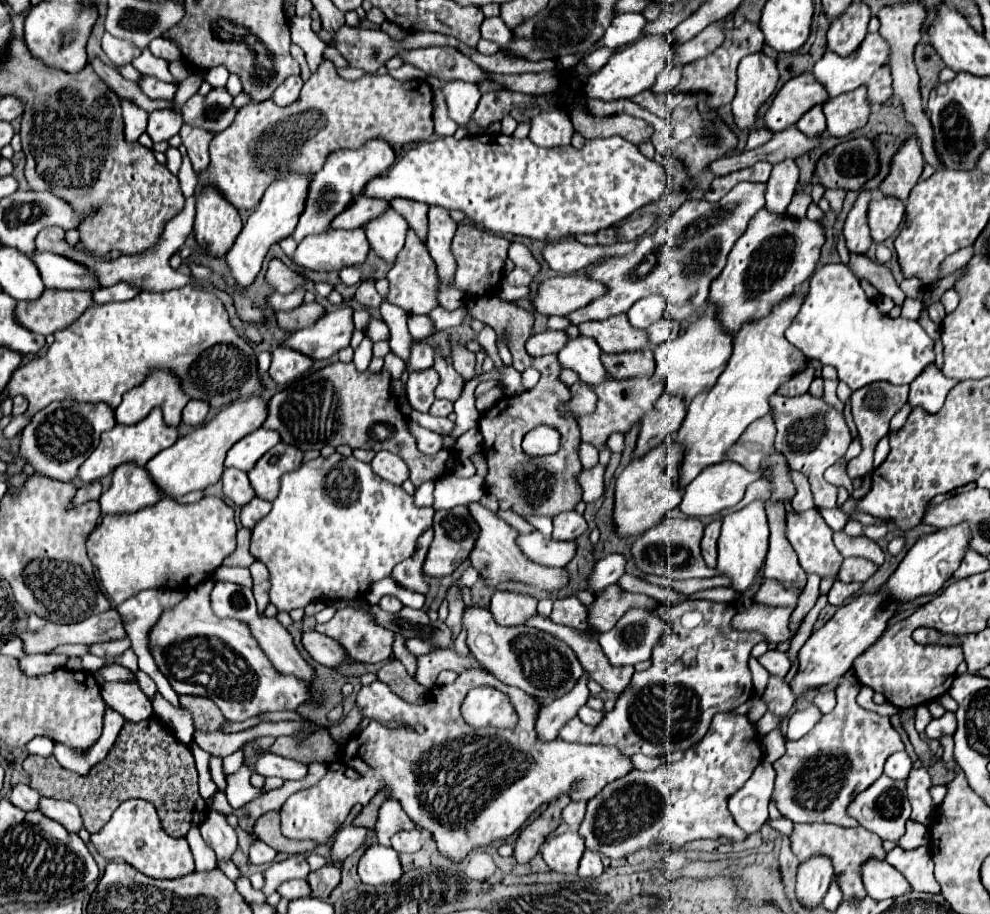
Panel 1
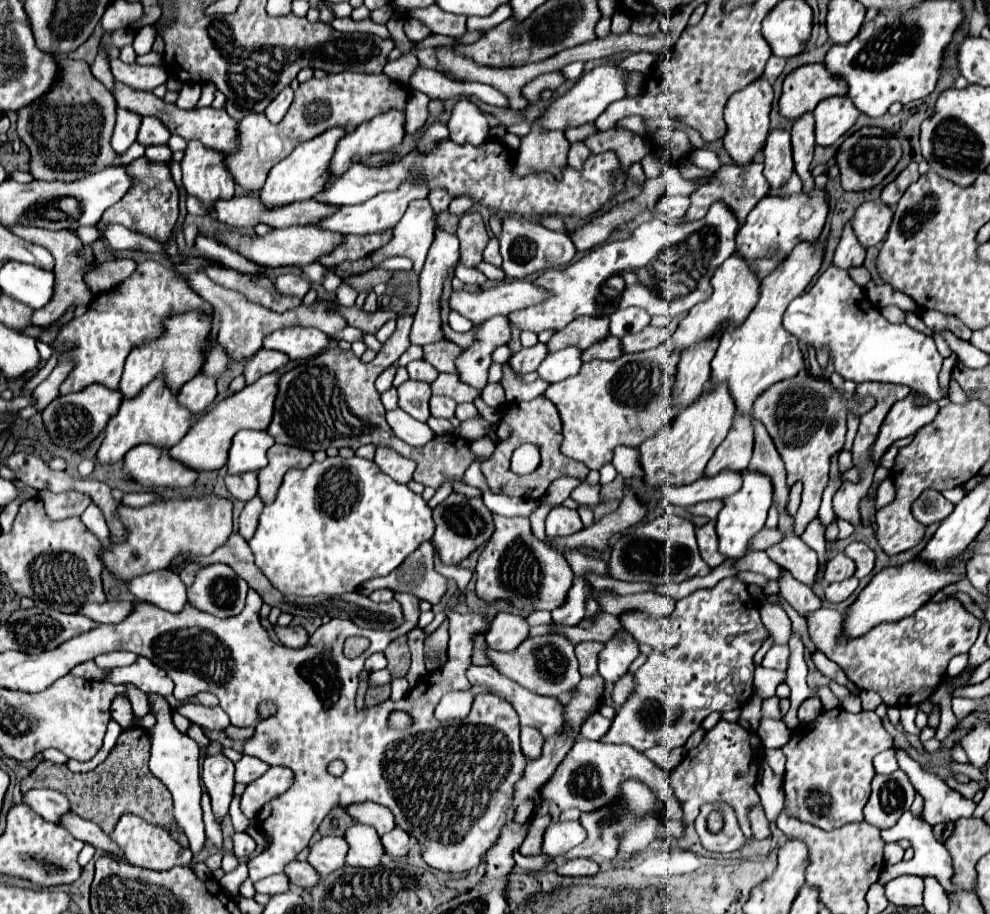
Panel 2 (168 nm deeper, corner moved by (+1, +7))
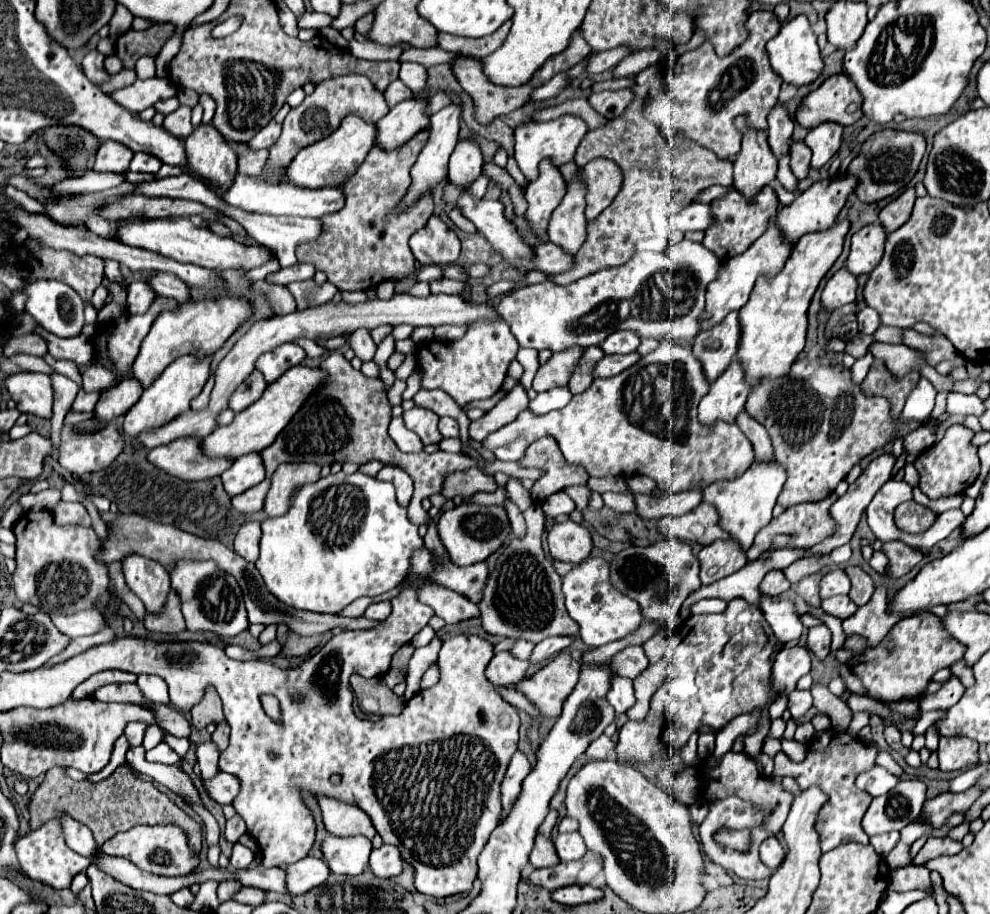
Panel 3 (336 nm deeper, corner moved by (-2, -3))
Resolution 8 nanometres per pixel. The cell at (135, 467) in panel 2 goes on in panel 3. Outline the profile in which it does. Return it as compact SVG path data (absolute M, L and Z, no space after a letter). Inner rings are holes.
M184 438L148 450L148 462L180 480L210 480L220 476L232 460L210 460L200 452L200 440Z

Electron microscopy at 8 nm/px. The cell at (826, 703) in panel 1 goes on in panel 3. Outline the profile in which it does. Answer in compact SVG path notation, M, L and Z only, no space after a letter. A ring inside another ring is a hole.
M795 689L788 696L787 709L794 720L800 720L813 706L813 698L810 691Z

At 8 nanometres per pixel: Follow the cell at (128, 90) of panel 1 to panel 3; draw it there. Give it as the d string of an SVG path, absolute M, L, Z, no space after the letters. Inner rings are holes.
M228 142L228 144L238 156L238 174L258 176L262 172L264 160L268 158L268 150L254 150L242 142Z

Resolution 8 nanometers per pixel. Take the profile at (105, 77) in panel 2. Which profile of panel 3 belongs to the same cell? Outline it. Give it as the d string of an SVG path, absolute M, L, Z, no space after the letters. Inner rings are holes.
M153 77L146 80L137 80L128 88L114 90L110 98L130 110L132 114L138 114L150 106L154 106L160 100L166 100L170 96L176 96L176 88L169 79Z

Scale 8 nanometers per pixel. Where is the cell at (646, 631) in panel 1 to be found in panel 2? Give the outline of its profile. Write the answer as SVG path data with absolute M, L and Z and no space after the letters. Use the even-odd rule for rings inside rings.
M629 632L617 634L611 642L607 642L605 650L599 654L599 676L605 682L615 684L621 676L627 674L629 664L639 656L637 640Z

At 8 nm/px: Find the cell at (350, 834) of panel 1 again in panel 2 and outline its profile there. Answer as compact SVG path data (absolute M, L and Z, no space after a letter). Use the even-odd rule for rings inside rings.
M327 836L309 848L307 862L313 866L313 870L317 870L319 876L327 876L345 864L345 854L345 840L341 836Z

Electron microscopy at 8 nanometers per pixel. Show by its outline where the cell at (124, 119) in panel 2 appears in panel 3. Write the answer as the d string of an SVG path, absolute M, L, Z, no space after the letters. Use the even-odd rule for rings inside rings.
M108 140L100 146L100 150L96 154L94 170L100 170L100 172L126 172L132 156L134 156L134 152L128 146L124 146L122 142L116 142L116 140Z

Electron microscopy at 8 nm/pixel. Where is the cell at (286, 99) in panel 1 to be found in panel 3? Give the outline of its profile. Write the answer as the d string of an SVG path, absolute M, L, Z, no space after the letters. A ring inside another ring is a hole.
M270 120L248 144L256 150L258 148L270 148L274 144L274 140L280 136L280 132L282 132L282 124L278 124L276 120Z

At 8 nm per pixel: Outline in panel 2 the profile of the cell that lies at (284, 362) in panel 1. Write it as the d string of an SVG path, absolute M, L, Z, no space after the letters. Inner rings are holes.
M259 350L259 352L245 364L245 370L243 370L245 384L253 384L253 382L259 380L261 376L279 370L279 368L285 366L287 362L289 362L289 358L285 358L285 354L281 354L281 352L275 352L275 350Z

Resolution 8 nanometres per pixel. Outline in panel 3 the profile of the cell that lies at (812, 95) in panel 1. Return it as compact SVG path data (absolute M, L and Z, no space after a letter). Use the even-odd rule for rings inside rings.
M844 72L826 78L796 110L796 122L804 128L814 128L824 120L848 126L860 118L860 92Z

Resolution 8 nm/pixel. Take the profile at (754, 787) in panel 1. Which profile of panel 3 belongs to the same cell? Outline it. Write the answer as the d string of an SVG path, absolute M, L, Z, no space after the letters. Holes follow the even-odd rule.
M770 836L770 838L766 838L762 842L762 846L760 846L760 858L762 858L762 862L770 870L778 868L778 864L784 860L784 850L782 850L780 842L776 840L776 836Z

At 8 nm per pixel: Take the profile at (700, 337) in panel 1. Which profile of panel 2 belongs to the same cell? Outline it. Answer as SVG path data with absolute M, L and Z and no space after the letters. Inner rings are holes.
M735 252L733 256L729 256L729 260L725 260L713 274L711 278L711 288L713 288L713 294L695 304L691 308L691 312L679 322L679 328L677 332L671 336L671 340L679 342L683 348L689 348L705 338L709 338L711 334L715 334L723 324L735 324L739 326L745 316L749 314L749 310L757 304L757 294L759 294L759 278L757 278L757 272Z

